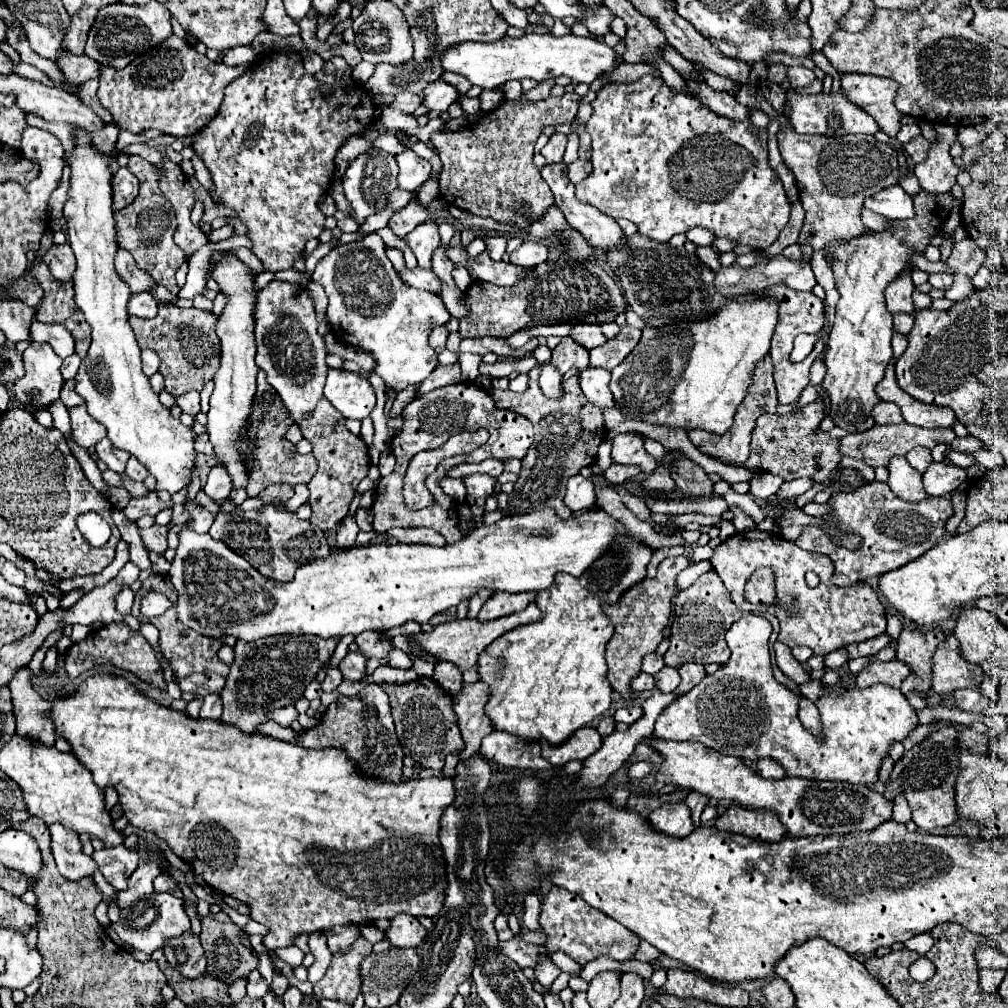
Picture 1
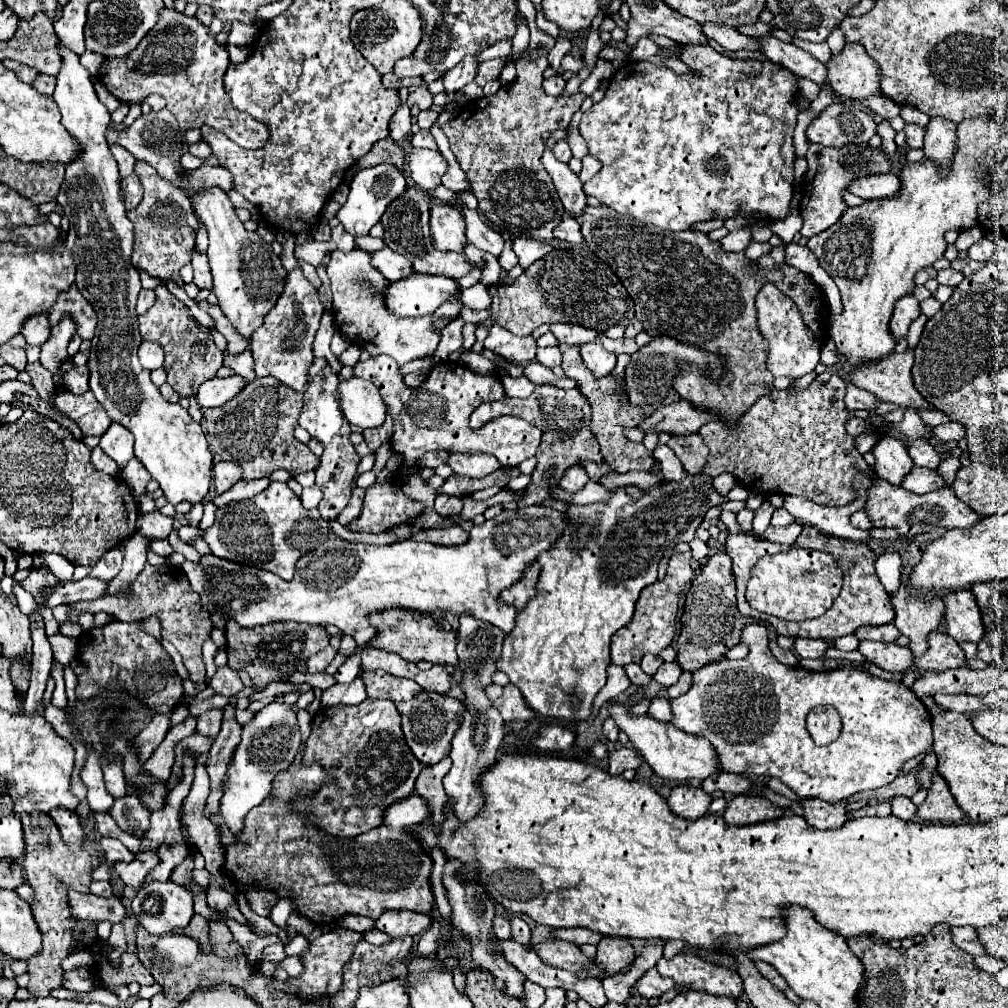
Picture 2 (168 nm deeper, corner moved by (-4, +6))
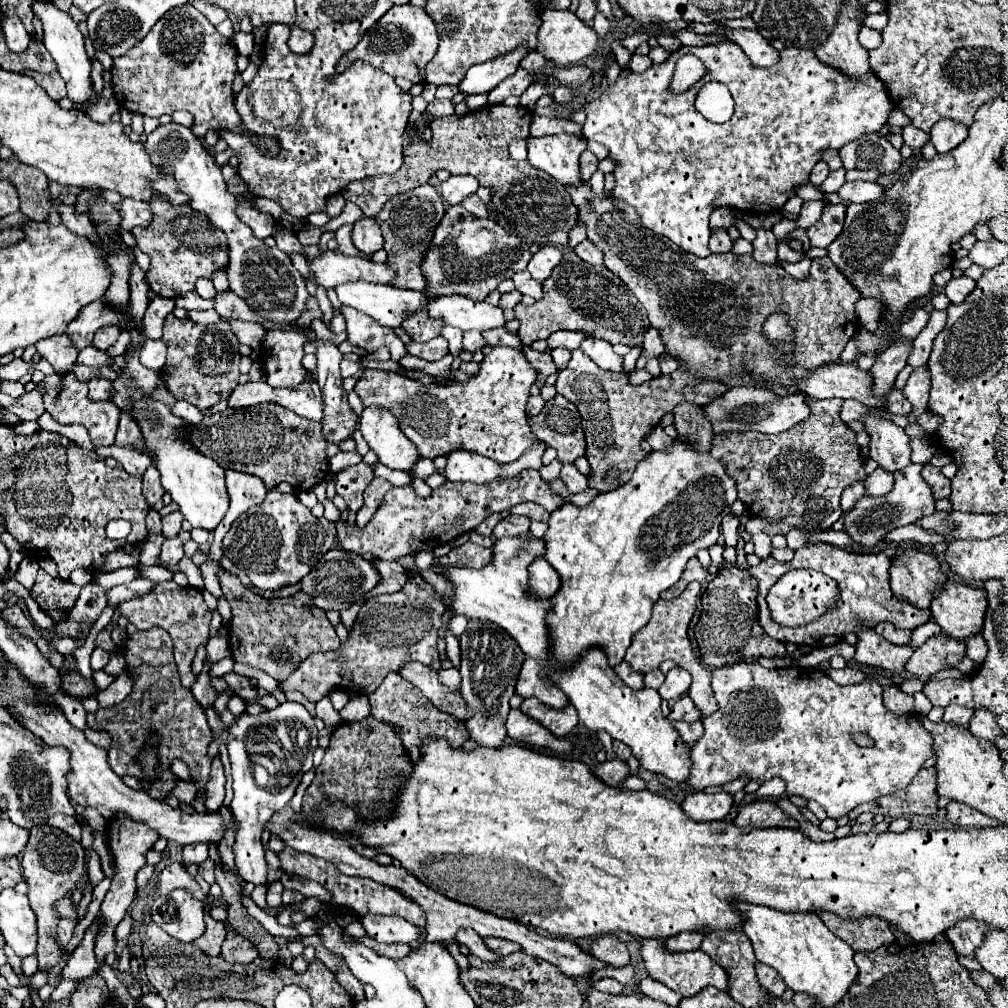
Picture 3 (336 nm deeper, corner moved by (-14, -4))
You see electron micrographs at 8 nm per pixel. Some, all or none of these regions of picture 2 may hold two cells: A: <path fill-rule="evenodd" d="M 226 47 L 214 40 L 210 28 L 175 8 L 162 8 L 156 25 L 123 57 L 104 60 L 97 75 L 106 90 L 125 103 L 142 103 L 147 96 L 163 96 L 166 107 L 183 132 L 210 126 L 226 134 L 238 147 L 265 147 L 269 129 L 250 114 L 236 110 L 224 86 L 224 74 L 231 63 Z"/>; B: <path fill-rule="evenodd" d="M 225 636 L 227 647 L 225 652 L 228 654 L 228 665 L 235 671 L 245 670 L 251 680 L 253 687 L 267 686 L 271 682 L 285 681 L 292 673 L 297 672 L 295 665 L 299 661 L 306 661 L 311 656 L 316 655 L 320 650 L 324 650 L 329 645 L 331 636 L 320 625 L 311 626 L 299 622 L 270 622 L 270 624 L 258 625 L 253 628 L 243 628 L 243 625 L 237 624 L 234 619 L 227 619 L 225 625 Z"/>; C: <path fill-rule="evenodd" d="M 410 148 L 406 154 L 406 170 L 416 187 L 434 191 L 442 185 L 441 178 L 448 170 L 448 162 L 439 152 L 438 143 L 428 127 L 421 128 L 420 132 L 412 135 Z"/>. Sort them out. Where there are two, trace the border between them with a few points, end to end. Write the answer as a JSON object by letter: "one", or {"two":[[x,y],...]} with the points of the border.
{"A":"one","B":"one","C":{"two":[[410,147],[424,147],[438,151]]}}

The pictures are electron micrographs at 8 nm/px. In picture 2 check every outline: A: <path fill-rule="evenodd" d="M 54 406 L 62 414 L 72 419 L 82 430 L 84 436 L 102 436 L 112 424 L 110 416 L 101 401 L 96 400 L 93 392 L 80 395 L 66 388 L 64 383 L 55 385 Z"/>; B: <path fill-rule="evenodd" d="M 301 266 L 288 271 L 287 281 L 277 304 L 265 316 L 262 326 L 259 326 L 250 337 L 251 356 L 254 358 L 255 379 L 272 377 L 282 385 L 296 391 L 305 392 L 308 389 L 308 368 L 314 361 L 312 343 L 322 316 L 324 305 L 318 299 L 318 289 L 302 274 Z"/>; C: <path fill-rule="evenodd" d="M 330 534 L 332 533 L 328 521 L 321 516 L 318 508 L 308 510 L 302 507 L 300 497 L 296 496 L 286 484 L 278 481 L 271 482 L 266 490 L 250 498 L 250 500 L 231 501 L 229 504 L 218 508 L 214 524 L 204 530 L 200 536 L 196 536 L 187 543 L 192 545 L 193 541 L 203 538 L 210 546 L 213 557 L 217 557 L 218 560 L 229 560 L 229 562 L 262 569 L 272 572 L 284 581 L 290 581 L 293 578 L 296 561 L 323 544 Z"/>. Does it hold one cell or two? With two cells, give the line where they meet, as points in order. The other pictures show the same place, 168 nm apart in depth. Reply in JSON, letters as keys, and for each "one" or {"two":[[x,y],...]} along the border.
{"A":"one","B":"one","C":"one"}

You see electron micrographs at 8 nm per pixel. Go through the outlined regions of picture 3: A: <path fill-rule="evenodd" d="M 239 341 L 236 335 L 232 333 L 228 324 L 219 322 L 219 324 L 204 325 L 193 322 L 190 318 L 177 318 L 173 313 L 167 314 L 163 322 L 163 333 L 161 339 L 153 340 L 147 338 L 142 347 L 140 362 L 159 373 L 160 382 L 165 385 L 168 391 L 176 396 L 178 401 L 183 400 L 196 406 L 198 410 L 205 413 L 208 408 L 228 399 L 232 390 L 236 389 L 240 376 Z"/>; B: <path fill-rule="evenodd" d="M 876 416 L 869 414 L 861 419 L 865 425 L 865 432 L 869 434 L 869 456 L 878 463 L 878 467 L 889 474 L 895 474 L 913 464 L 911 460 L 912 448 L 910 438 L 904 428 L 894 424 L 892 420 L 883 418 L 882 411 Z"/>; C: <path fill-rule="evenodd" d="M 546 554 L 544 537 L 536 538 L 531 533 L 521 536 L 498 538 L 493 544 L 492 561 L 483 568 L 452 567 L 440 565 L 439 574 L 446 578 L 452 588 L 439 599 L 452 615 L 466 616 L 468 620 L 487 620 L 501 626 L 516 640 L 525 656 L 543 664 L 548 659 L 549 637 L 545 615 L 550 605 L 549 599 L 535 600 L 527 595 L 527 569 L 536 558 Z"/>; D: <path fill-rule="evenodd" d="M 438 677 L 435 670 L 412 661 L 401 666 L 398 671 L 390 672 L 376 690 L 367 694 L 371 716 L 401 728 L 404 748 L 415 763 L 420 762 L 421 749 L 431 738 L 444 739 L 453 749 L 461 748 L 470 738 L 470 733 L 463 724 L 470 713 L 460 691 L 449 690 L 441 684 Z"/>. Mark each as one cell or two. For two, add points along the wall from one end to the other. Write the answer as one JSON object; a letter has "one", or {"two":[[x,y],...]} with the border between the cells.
{"A":{"two":[[161,339],[166,347],[166,356],[165,362],[158,370],[159,372]]},"B":"one","C":"one","D":{"two":[[397,671],[404,680],[419,689],[436,708],[450,713],[462,721]]}}

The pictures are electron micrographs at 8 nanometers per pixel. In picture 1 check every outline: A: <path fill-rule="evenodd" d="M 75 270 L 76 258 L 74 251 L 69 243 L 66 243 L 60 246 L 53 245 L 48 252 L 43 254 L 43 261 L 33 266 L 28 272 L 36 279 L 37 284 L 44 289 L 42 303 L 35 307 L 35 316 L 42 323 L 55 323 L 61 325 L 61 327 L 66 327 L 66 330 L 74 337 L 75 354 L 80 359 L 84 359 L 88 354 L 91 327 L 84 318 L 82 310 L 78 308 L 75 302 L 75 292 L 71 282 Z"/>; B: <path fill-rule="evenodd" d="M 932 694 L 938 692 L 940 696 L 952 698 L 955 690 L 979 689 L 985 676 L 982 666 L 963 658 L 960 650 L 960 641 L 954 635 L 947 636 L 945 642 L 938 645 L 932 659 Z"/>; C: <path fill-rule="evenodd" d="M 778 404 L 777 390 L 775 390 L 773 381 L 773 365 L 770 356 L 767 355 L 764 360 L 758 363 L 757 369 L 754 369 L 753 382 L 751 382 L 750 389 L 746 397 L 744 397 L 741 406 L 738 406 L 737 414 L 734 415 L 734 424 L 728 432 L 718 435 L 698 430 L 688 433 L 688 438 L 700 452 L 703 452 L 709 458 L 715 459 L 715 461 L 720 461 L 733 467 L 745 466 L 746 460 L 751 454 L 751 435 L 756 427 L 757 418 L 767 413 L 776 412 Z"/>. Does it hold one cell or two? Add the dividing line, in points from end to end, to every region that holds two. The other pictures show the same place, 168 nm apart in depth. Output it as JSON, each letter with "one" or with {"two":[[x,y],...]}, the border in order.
{"A":{"two":[[44,261],[55,277],[62,281],[70,282]]},"B":"one","C":"one"}

